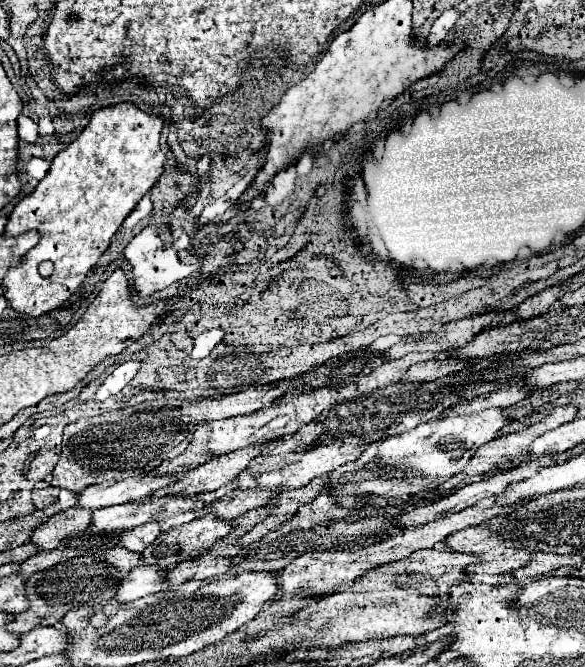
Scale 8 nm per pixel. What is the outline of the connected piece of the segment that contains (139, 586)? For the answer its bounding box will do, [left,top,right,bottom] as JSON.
[113,565,167,603]

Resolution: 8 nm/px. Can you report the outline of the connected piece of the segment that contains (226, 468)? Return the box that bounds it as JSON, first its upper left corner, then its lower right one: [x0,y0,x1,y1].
[165,441,271,495]

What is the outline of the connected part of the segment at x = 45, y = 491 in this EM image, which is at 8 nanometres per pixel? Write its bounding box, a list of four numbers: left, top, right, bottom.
[33,481,61,509]

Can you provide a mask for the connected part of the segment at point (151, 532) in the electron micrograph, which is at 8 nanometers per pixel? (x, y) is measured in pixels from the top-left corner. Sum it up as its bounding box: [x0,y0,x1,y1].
[121,521,161,553]

